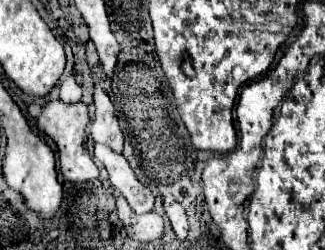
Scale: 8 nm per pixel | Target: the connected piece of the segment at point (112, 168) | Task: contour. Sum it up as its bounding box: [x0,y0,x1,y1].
[94,143,154,213]

